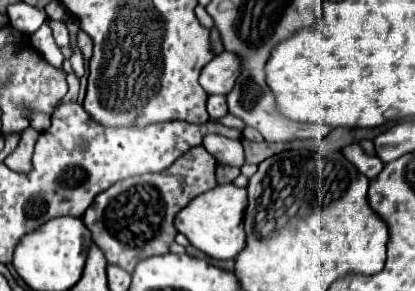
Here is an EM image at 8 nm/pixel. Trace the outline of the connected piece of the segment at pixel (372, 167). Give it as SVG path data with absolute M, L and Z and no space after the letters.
M358 144L346 146L342 152L344 152L344 156L346 156L362 174L366 174L368 178L374 178L374 176L384 168L384 164L382 164L382 160L380 160L378 156L368 156L368 154L364 154Z

